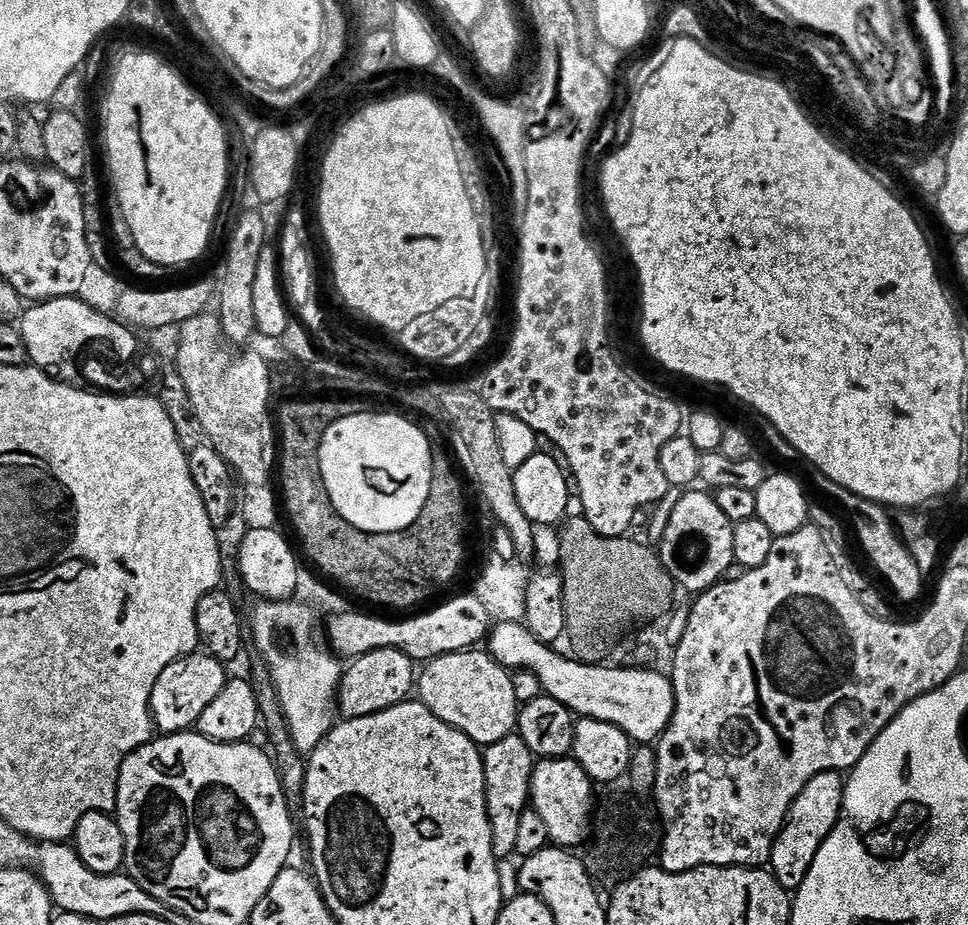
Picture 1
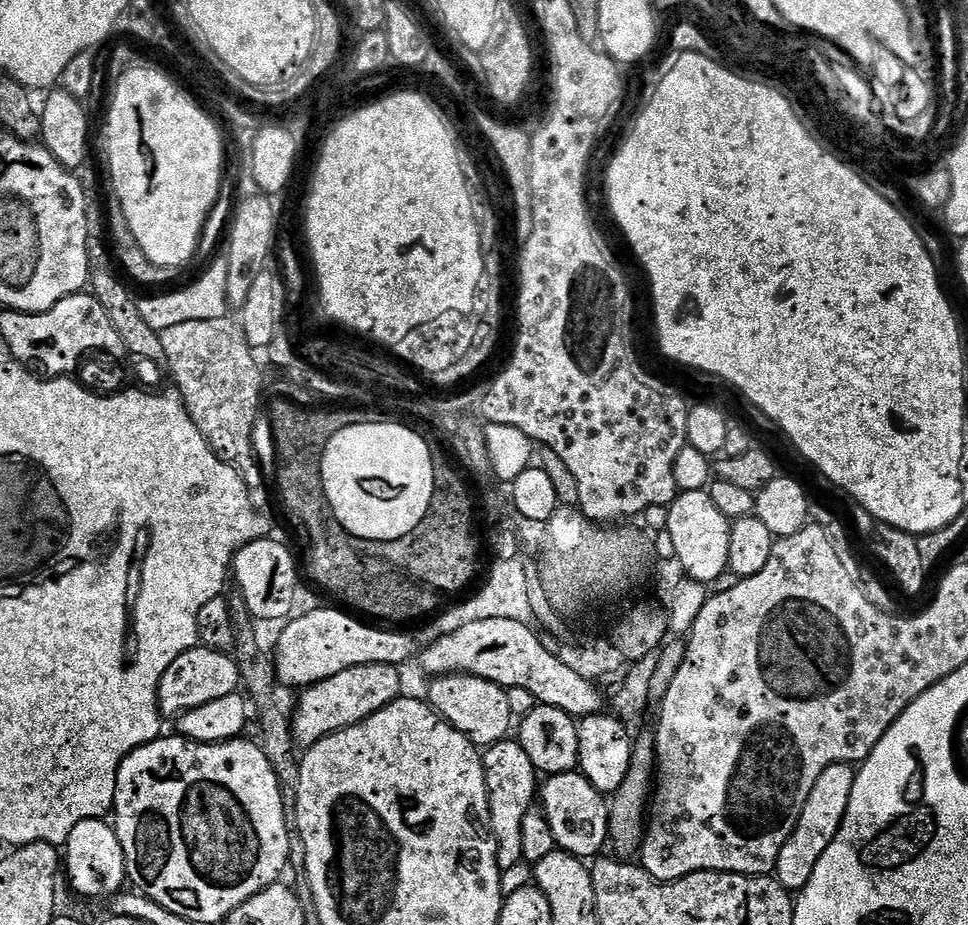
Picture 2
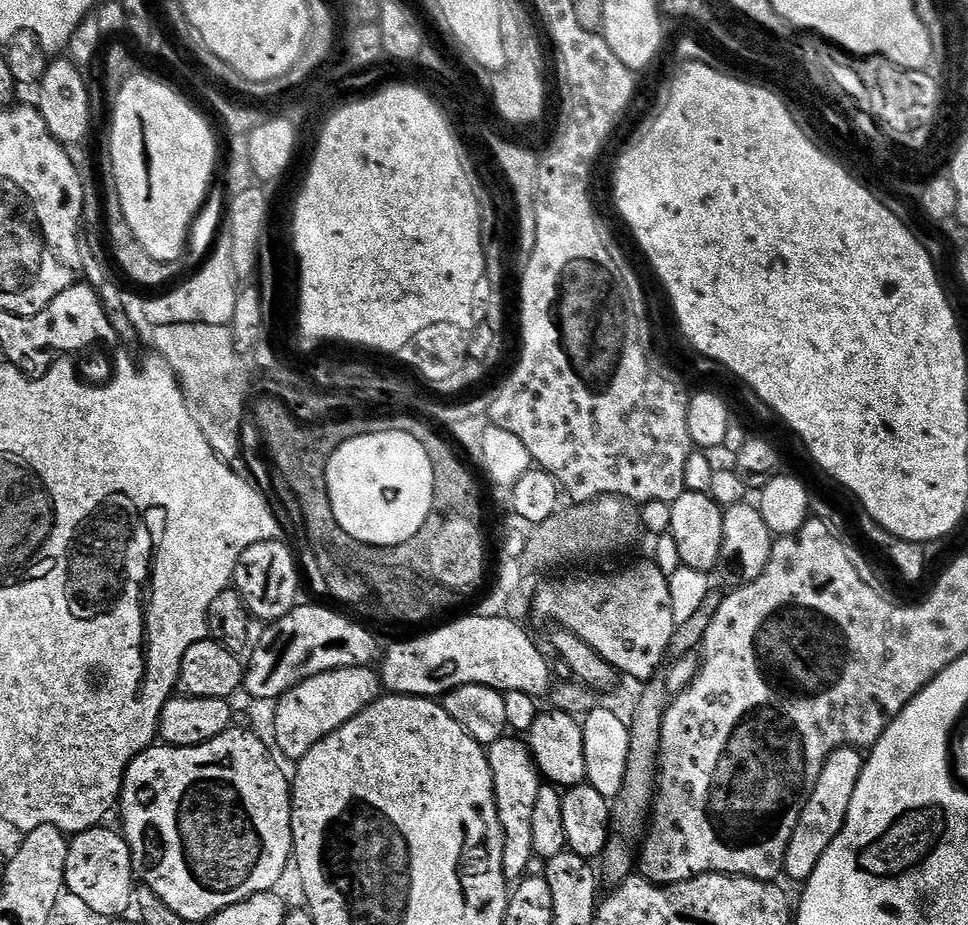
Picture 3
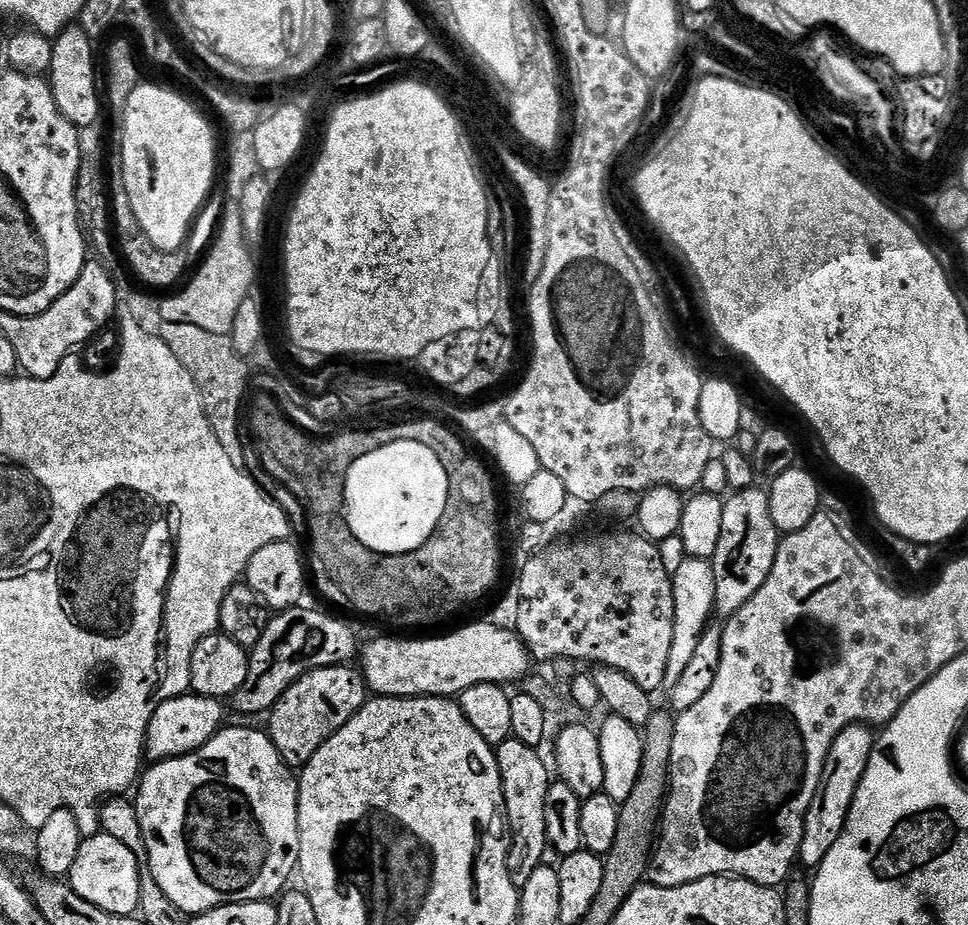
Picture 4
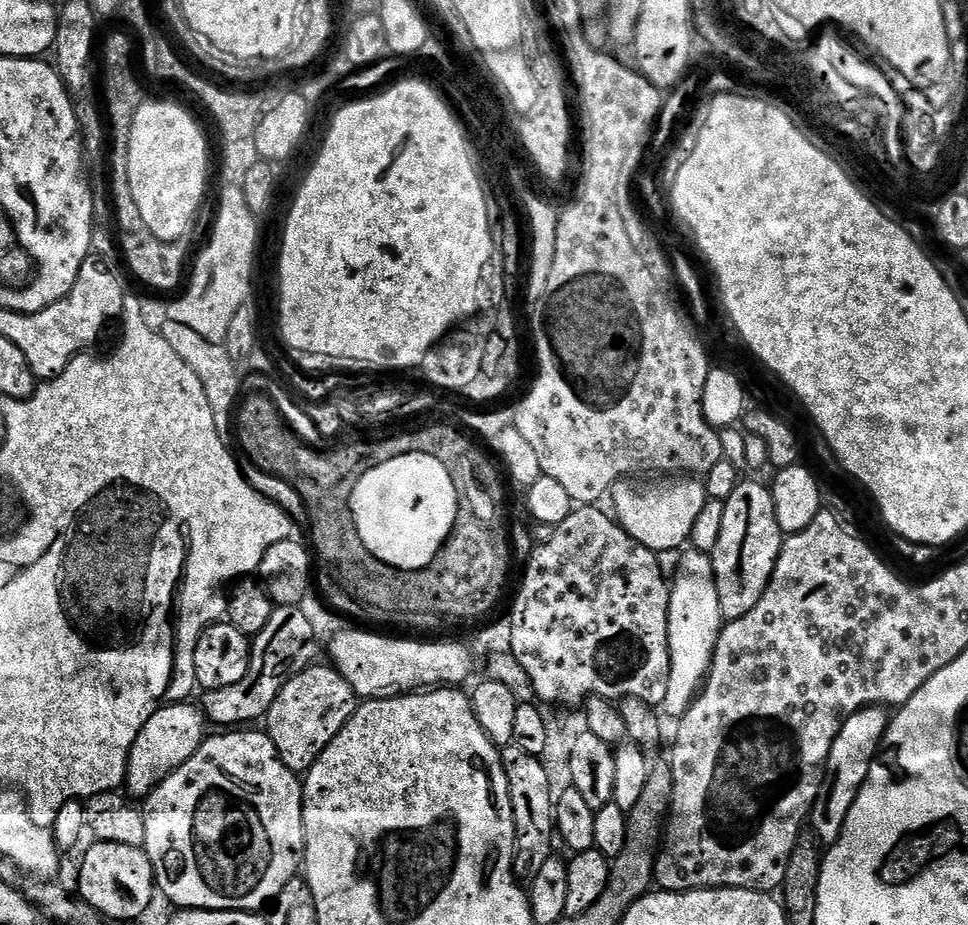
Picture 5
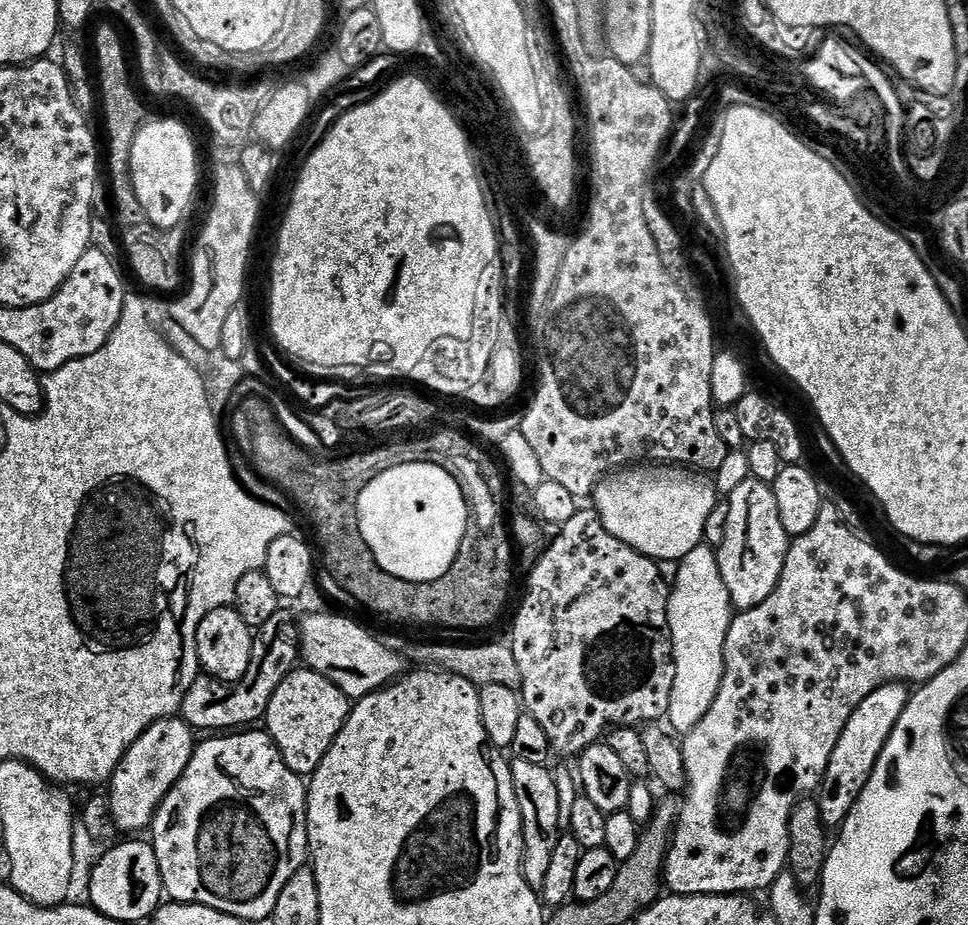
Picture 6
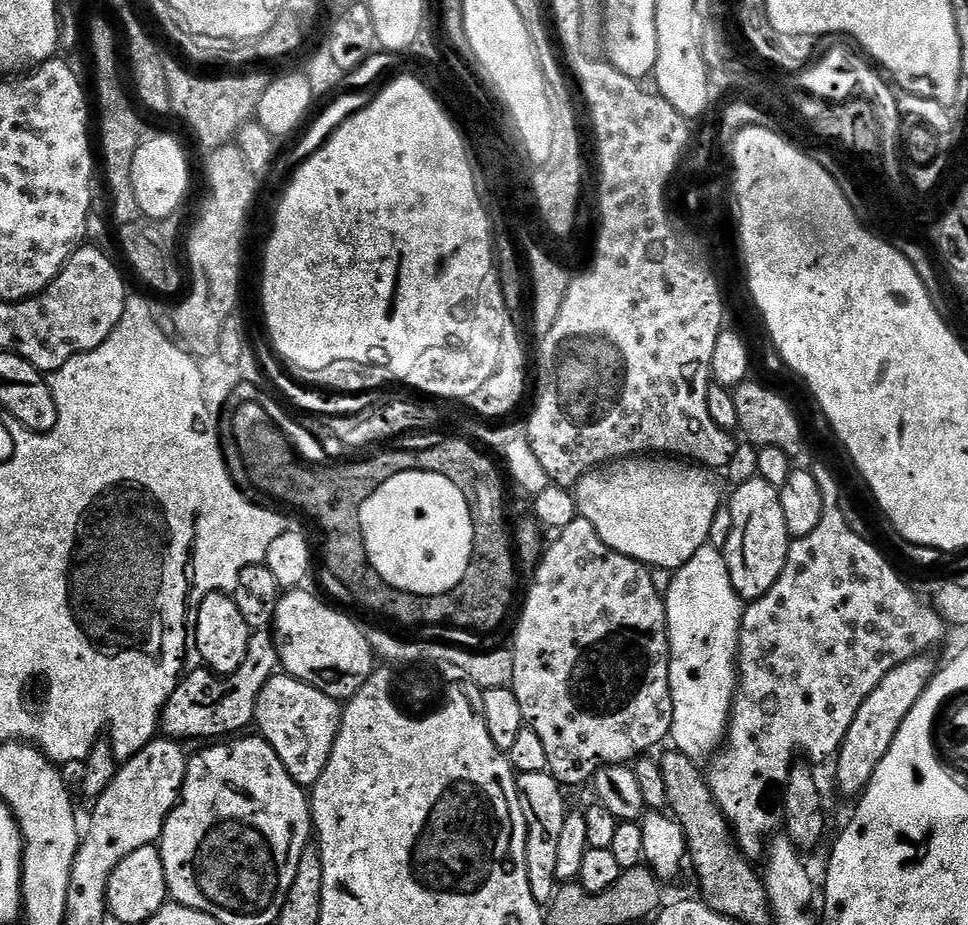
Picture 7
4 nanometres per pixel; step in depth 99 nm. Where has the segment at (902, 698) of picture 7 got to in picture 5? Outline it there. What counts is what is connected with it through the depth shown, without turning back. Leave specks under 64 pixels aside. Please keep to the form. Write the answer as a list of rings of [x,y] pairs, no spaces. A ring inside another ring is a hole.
[[[887,707],[863,708],[844,723],[838,738],[834,738],[834,746],[824,763],[824,781],[810,813],[810,828],[811,824],[813,828],[811,831],[821,845],[831,846],[842,834],[846,814],[850,814],[850,806],[854,806],[854,798],[858,798],[866,782],[866,774],[870,774],[870,766],[884,742],[889,723],[890,712]]]

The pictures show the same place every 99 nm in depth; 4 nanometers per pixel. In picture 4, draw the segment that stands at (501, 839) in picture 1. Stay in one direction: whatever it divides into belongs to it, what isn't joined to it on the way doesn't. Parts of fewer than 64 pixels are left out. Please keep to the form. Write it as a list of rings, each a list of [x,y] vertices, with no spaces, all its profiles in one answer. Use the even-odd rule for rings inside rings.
[[[515,738],[495,745],[496,761],[502,778],[502,790],[504,791],[504,815],[510,829],[510,851],[508,853],[508,867],[512,871],[512,880],[518,886],[523,886],[534,874],[534,870],[541,867],[538,856],[546,856],[549,847],[548,835],[546,834],[546,794],[550,787],[550,776],[546,772],[542,761],[534,748],[526,746]]]

